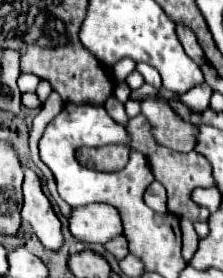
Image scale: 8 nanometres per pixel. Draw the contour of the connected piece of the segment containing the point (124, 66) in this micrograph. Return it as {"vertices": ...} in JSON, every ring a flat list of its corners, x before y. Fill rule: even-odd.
{"vertices":[[124,58,124,60,120,60,120,62,116,62,114,64,114,80,116,82,120,82,120,80,126,80,126,76,130,74,130,72,134,72,134,68,136,68,136,62,132,60,132,58]]}

